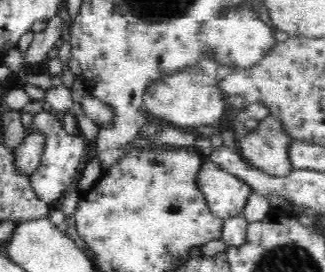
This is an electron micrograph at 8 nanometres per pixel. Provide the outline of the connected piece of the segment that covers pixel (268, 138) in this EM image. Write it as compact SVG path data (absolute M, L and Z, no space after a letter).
M269 113L238 141L238 148L242 158L265 174L285 176L294 169L289 158L292 140L283 119Z

